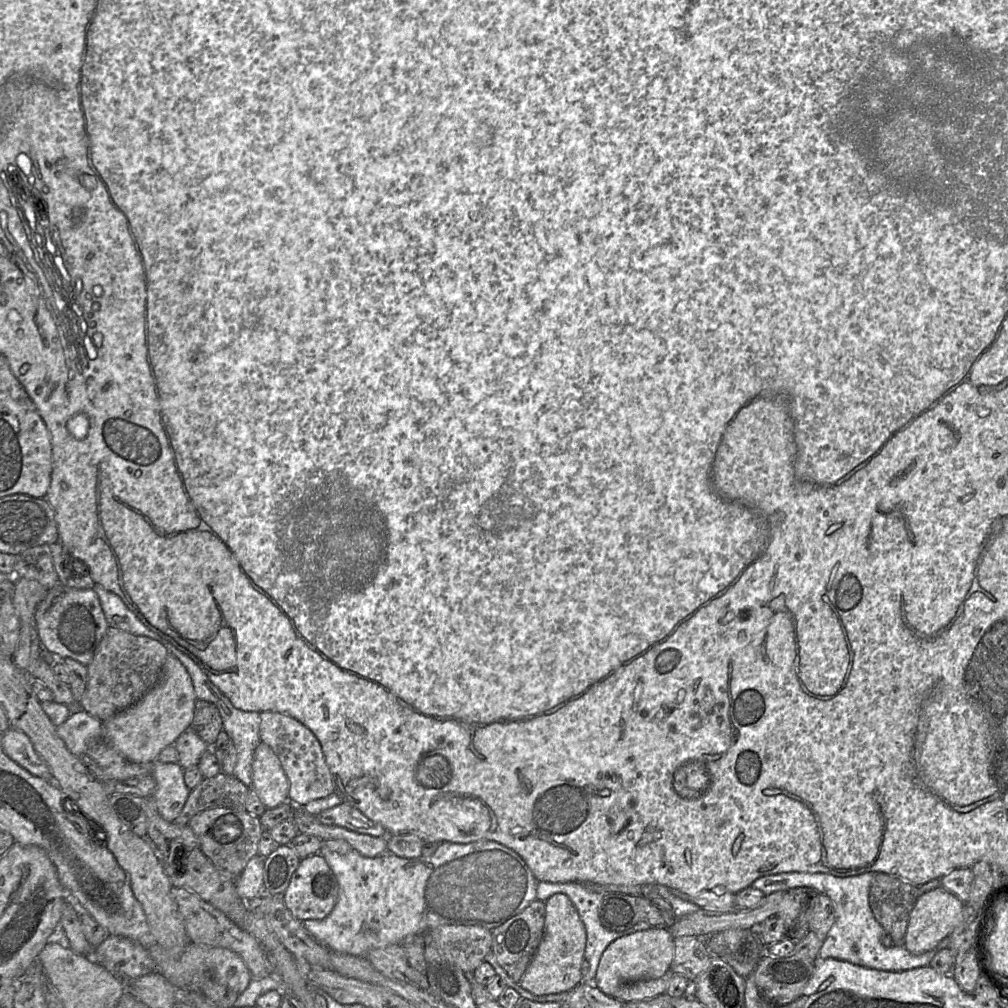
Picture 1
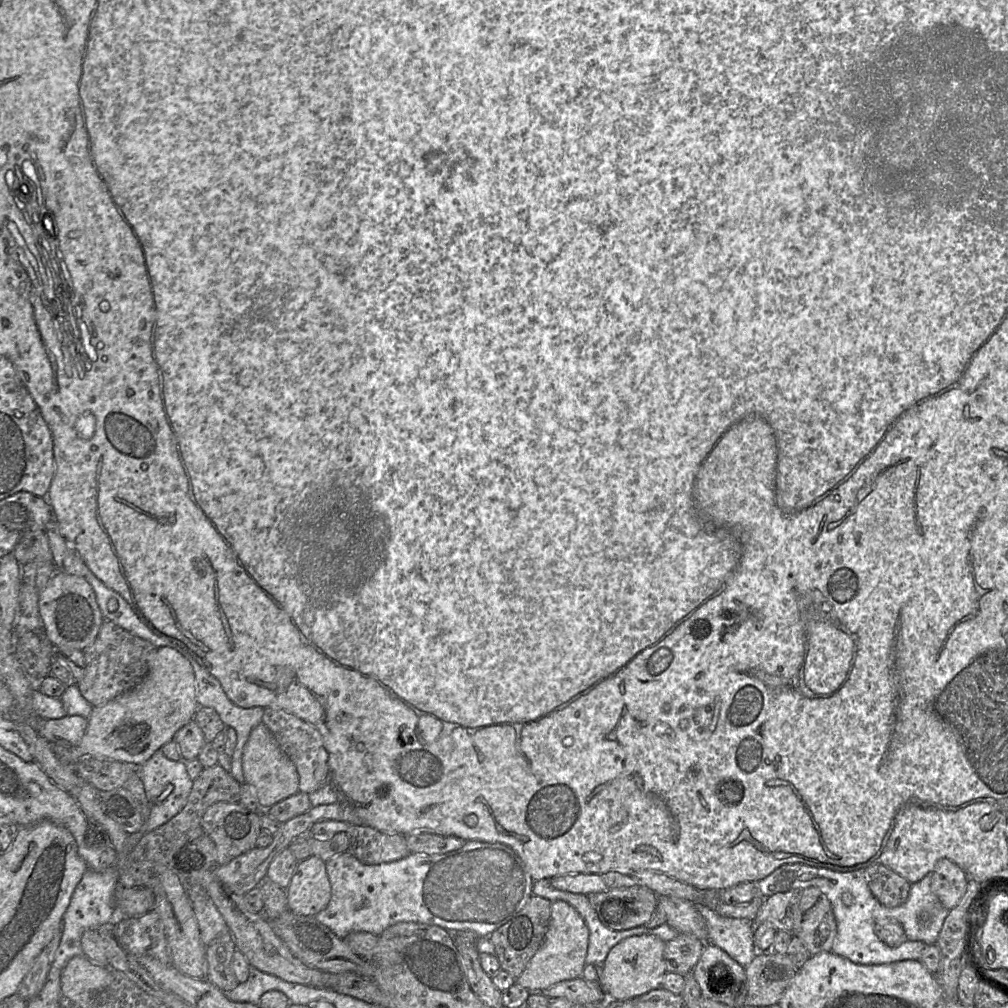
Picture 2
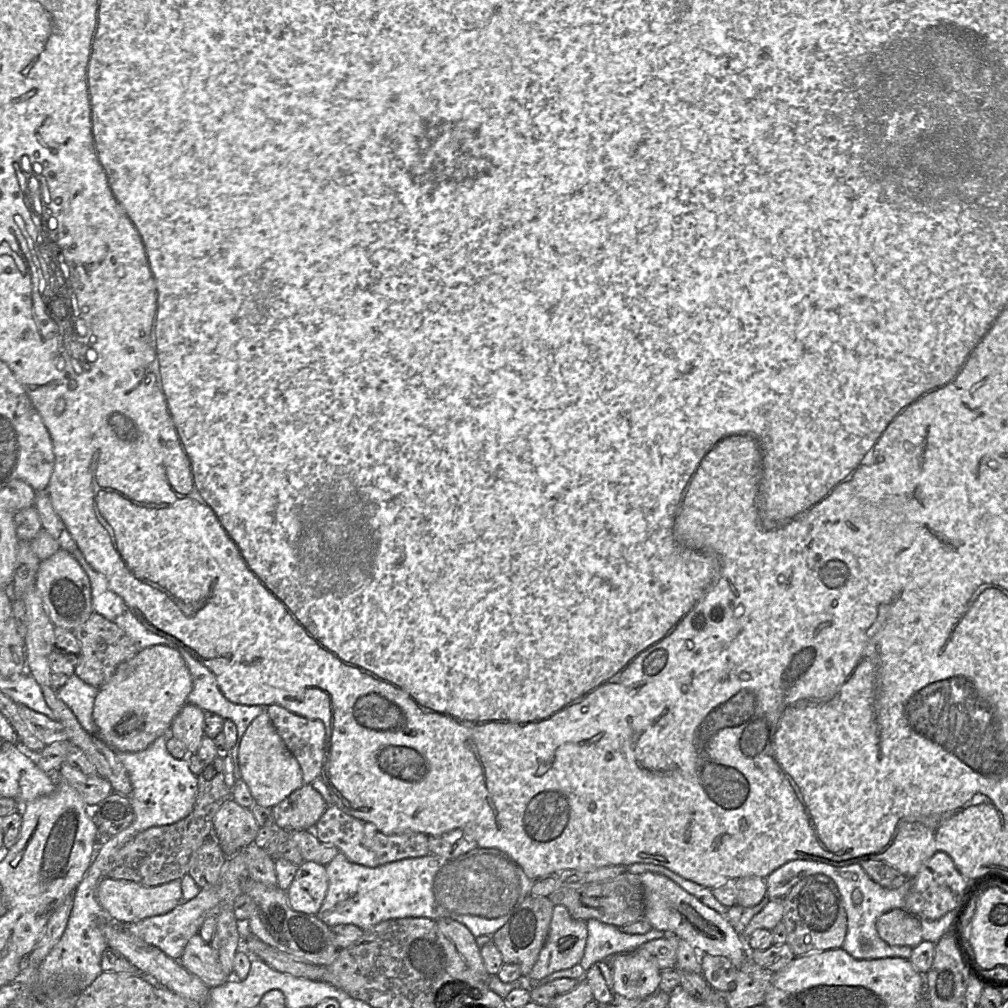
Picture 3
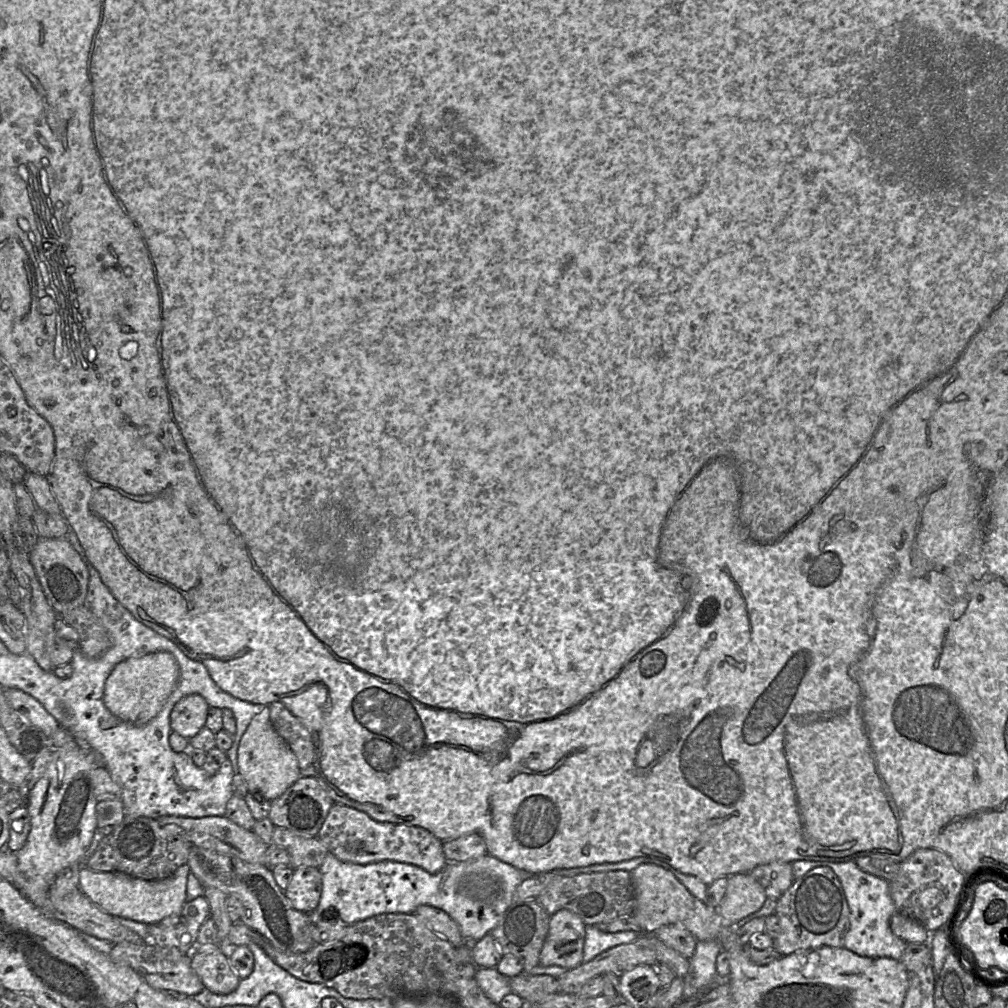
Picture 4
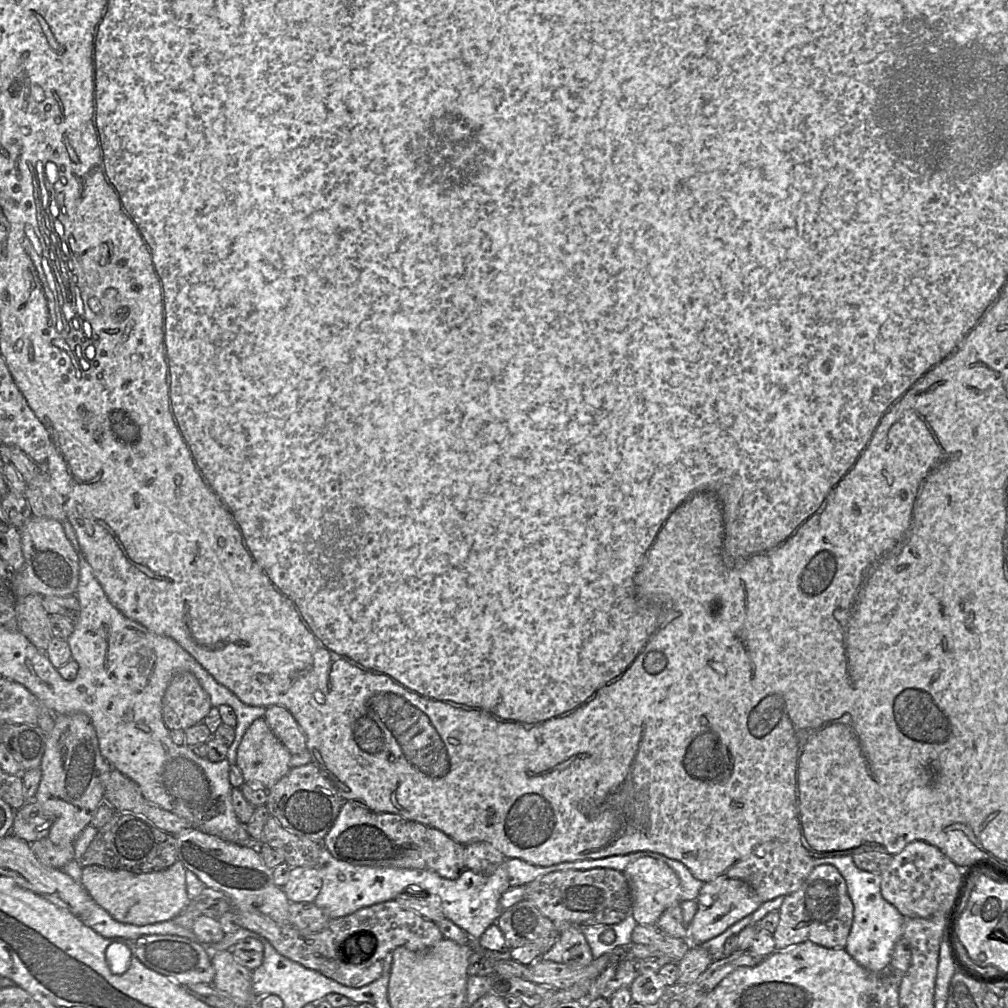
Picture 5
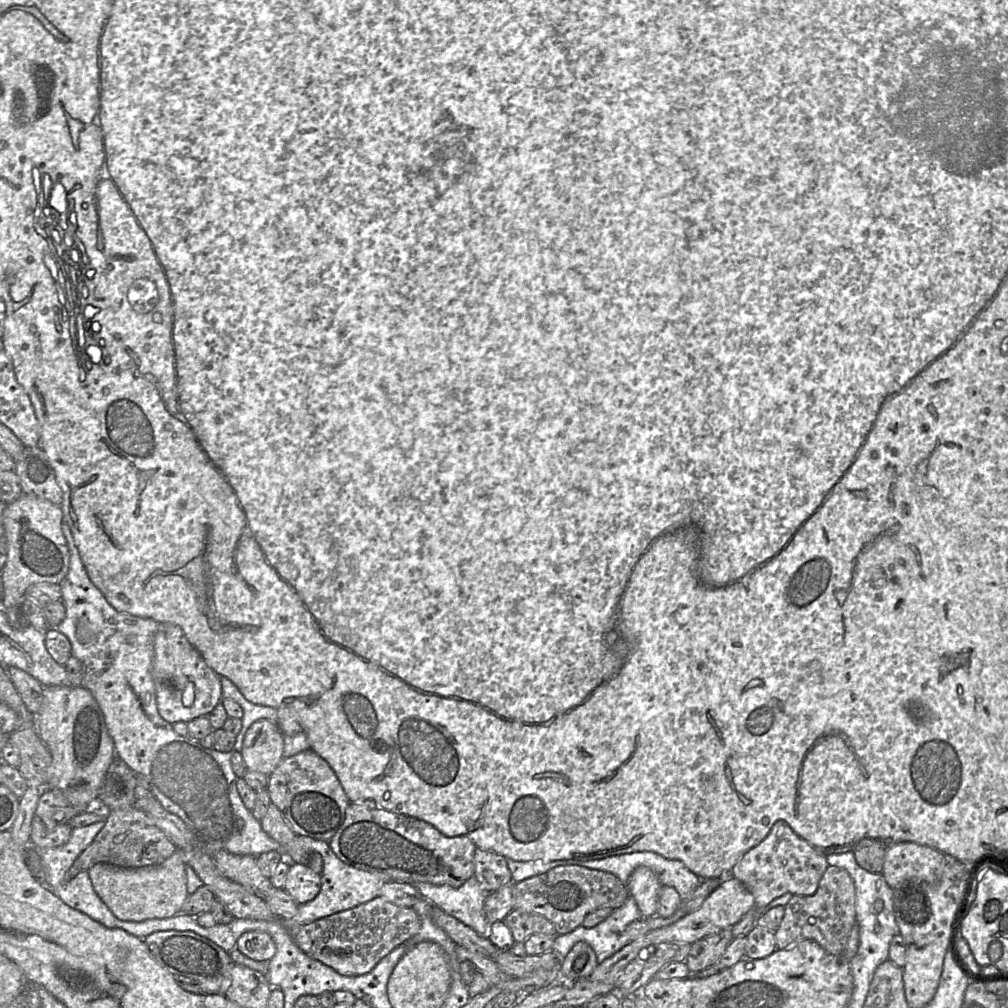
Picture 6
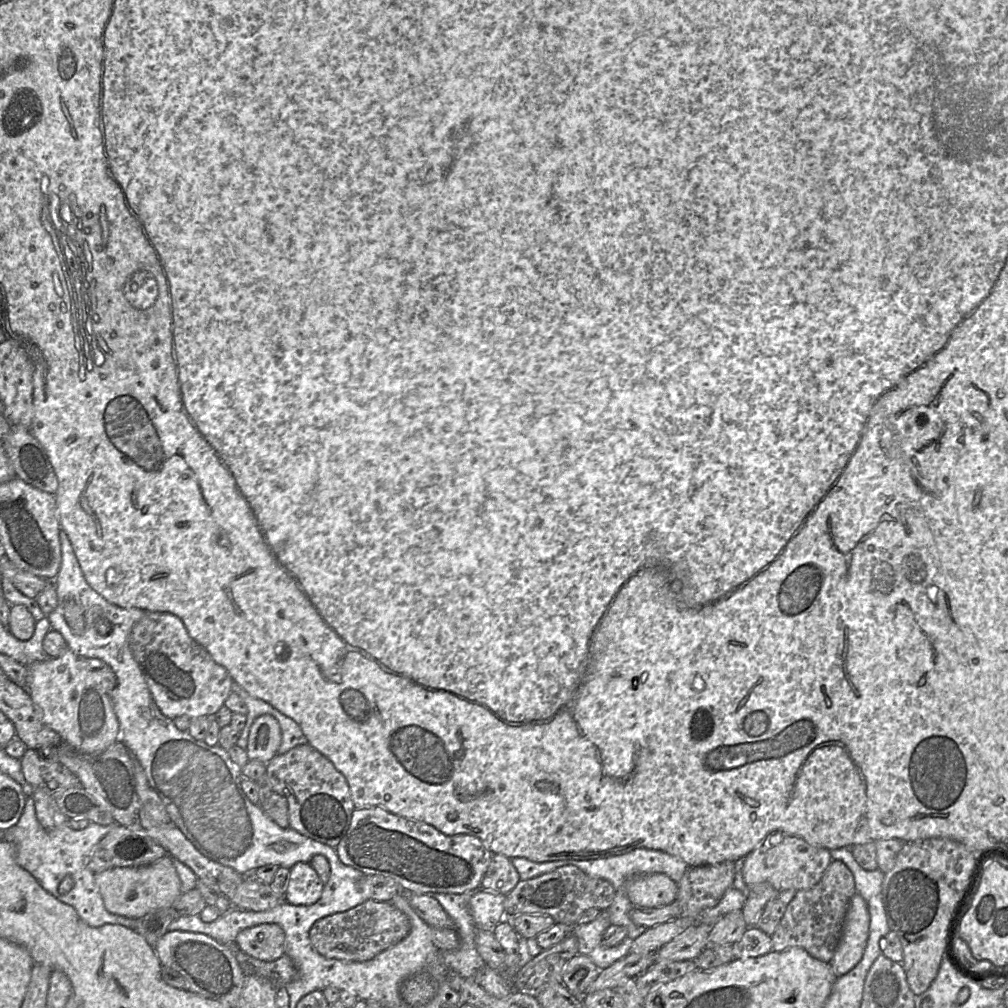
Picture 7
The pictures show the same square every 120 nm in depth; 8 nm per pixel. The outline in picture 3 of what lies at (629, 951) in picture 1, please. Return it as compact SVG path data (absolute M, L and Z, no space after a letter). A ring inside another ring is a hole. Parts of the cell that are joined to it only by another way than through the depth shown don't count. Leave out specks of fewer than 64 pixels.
M637 951L612 956L609 963L616 995L643 1000L659 991L661 970Z

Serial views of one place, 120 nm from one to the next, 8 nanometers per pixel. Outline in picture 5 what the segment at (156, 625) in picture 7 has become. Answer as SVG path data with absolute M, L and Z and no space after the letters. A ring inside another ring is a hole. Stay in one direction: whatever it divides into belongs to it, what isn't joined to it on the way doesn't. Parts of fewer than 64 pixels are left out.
M188 672L176 674L162 700L162 718L169 730L186 730L203 722L212 708L210 697L197 678Z

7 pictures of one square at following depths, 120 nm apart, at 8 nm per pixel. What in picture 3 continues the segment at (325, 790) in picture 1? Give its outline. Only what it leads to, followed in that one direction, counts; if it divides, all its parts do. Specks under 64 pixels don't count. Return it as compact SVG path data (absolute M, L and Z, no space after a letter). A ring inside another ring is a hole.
M280 705L265 708L272 725L297 759L304 784L311 784L322 773L325 728L322 722L311 720Z

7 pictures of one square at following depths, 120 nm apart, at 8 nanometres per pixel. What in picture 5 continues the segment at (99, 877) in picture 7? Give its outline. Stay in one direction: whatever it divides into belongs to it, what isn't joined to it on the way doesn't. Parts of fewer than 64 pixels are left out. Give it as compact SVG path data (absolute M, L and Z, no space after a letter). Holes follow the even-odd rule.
M179 860L168 868L148 873L90 865L82 868L80 884L97 905L115 920L127 924L143 926L172 920L182 913L189 903L186 869Z

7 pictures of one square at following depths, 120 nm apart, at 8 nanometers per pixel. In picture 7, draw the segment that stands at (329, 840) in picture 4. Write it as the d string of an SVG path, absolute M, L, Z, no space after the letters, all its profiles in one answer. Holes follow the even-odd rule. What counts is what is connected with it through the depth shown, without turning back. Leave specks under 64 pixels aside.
M381 807L355 808L349 828L335 850L343 864L359 870L364 875L391 878L400 885L404 893L418 895L462 894L479 889L493 854L476 836L470 834L448 836L427 823L397 816Z

